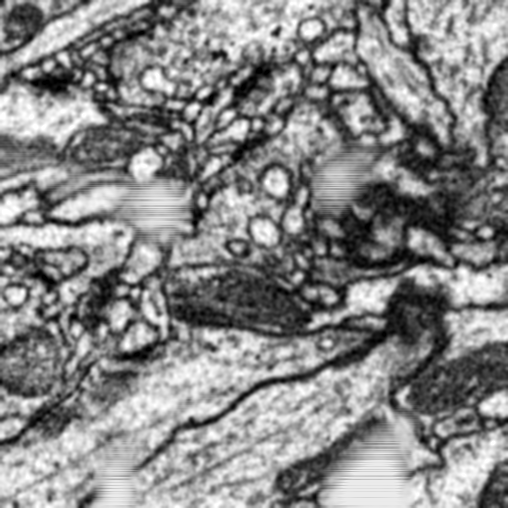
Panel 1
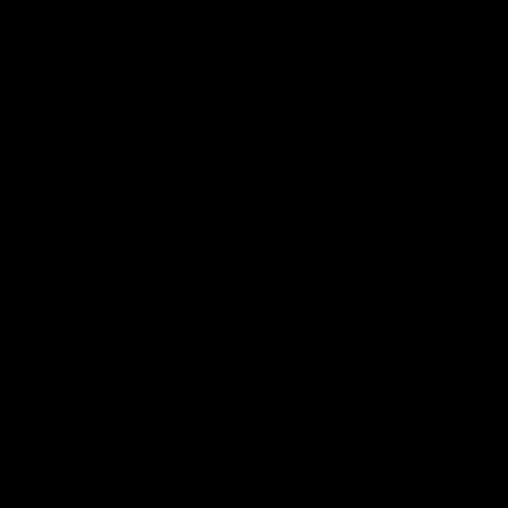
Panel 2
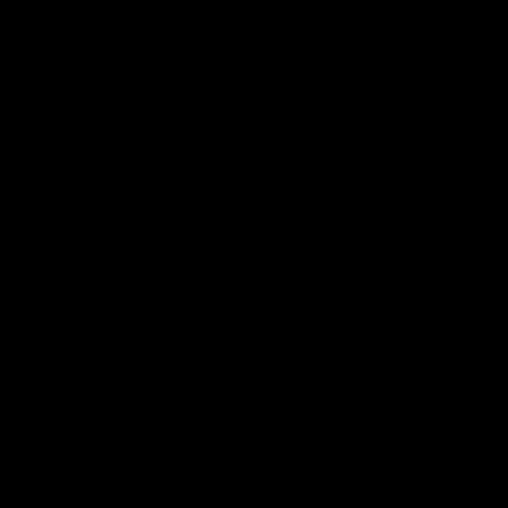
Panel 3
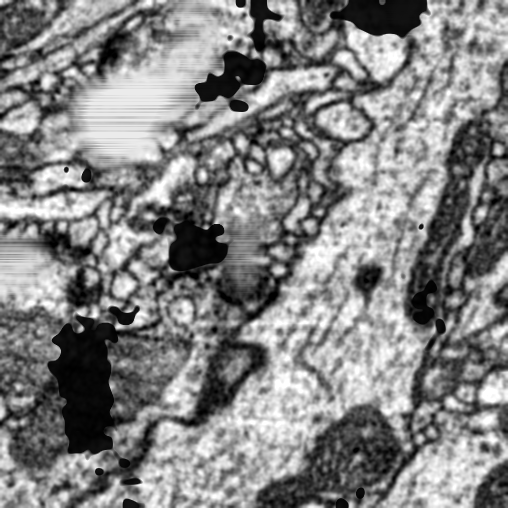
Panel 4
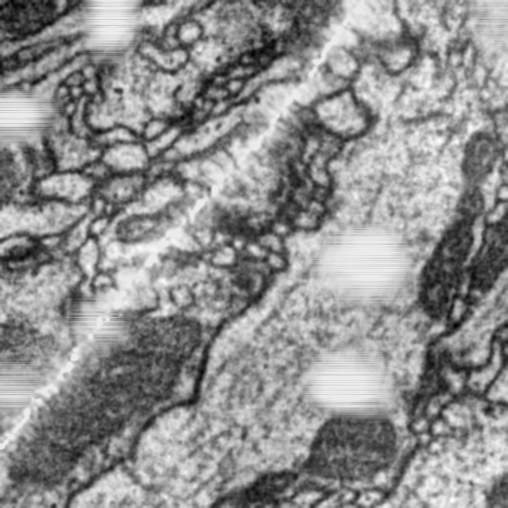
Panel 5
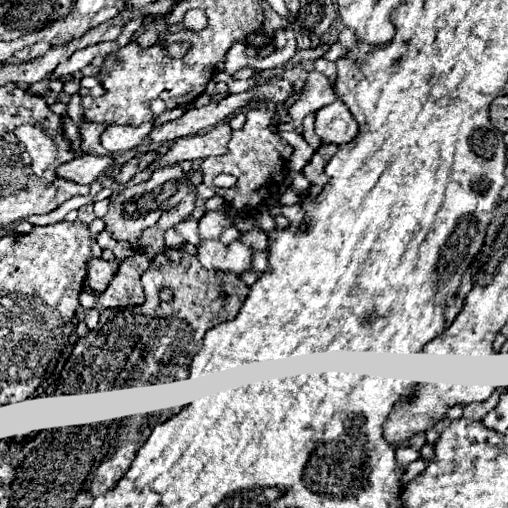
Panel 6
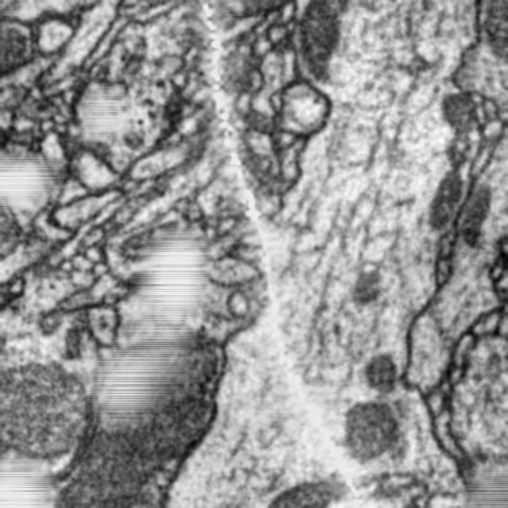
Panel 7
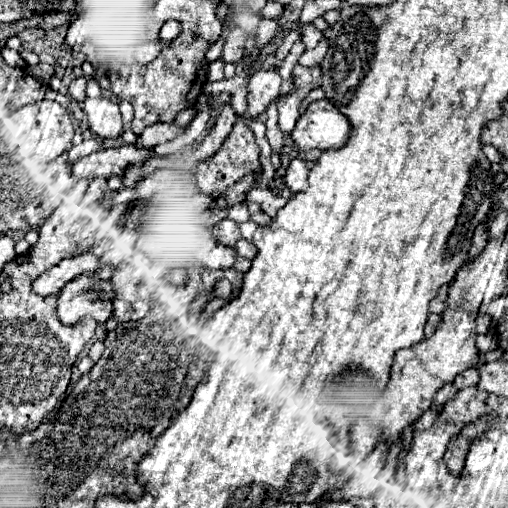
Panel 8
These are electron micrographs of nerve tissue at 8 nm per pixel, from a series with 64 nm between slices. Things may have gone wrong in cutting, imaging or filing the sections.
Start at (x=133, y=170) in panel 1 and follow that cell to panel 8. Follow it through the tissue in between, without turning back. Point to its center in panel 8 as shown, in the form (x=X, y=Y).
(x=104, y=117)

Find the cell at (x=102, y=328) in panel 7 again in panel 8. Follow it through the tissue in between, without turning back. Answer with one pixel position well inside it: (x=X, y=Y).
(x=87, y=296)

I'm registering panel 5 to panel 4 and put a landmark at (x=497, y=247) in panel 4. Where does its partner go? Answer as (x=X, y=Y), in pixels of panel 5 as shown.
(x=507, y=251)

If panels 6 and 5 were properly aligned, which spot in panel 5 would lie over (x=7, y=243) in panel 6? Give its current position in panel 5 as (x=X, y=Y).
(x=0, y=267)

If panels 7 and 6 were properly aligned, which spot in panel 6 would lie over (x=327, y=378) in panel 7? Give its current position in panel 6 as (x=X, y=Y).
(x=304, y=402)

